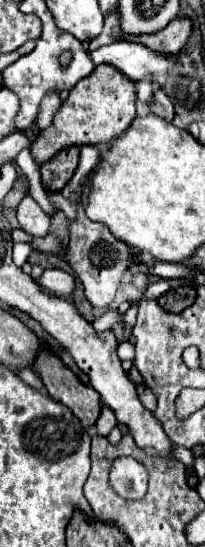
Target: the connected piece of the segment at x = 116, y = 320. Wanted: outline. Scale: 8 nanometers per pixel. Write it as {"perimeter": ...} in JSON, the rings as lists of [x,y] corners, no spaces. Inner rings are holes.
{"perimeter":[[[109,308],[103,316],[95,318],[93,322],[93,328],[97,332],[107,332],[111,330],[117,338],[117,342],[123,342],[123,336],[125,336],[125,318],[123,314],[117,310],[117,308]]]}

